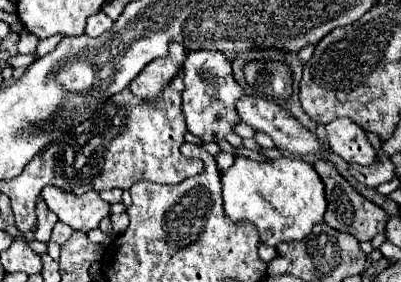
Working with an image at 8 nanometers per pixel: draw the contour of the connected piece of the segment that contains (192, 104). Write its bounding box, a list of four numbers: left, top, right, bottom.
[182,50,244,142]

